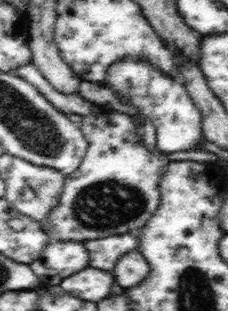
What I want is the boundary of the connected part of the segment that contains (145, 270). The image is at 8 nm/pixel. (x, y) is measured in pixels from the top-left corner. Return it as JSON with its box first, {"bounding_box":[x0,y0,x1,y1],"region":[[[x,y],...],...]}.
{"bounding_box":[112,250,150,290],"region":[[[137,250],[123,254],[112,270],[116,280],[115,285],[119,285],[123,290],[136,287],[136,284],[148,278],[149,272],[150,267],[146,257]]]}

